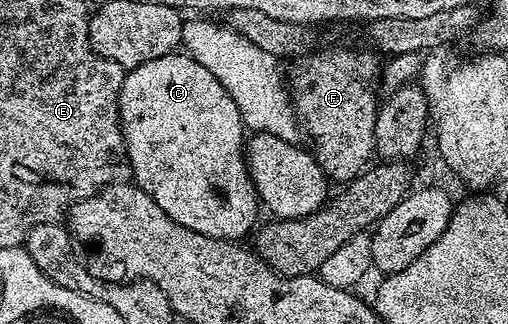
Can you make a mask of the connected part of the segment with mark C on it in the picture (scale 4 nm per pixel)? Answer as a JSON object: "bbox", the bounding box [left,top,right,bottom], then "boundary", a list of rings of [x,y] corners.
{"bbox":[119,52,259,240],"boundary":[[[174,52],[167,56],[159,56],[159,60],[147,60],[147,64],[139,64],[134,70],[128,71],[123,80],[123,88],[119,92],[119,116],[121,131],[125,137],[125,152],[129,156],[128,169],[131,174],[133,170],[132,177],[136,185],[140,186],[143,192],[147,192],[147,196],[151,196],[151,200],[155,200],[155,204],[159,204],[159,208],[163,208],[163,212],[167,212],[167,216],[175,220],[175,224],[183,224],[183,228],[191,228],[191,232],[199,232],[203,236],[230,240],[244,239],[244,234],[249,229],[254,229],[253,221],[257,218],[257,210],[259,211],[259,199],[245,157],[247,127],[242,122],[239,108],[235,100],[231,100],[227,88],[223,88],[223,84],[219,84],[219,80],[215,80],[215,76],[211,76],[211,72],[203,68],[203,64],[199,64],[184,52]]]}

